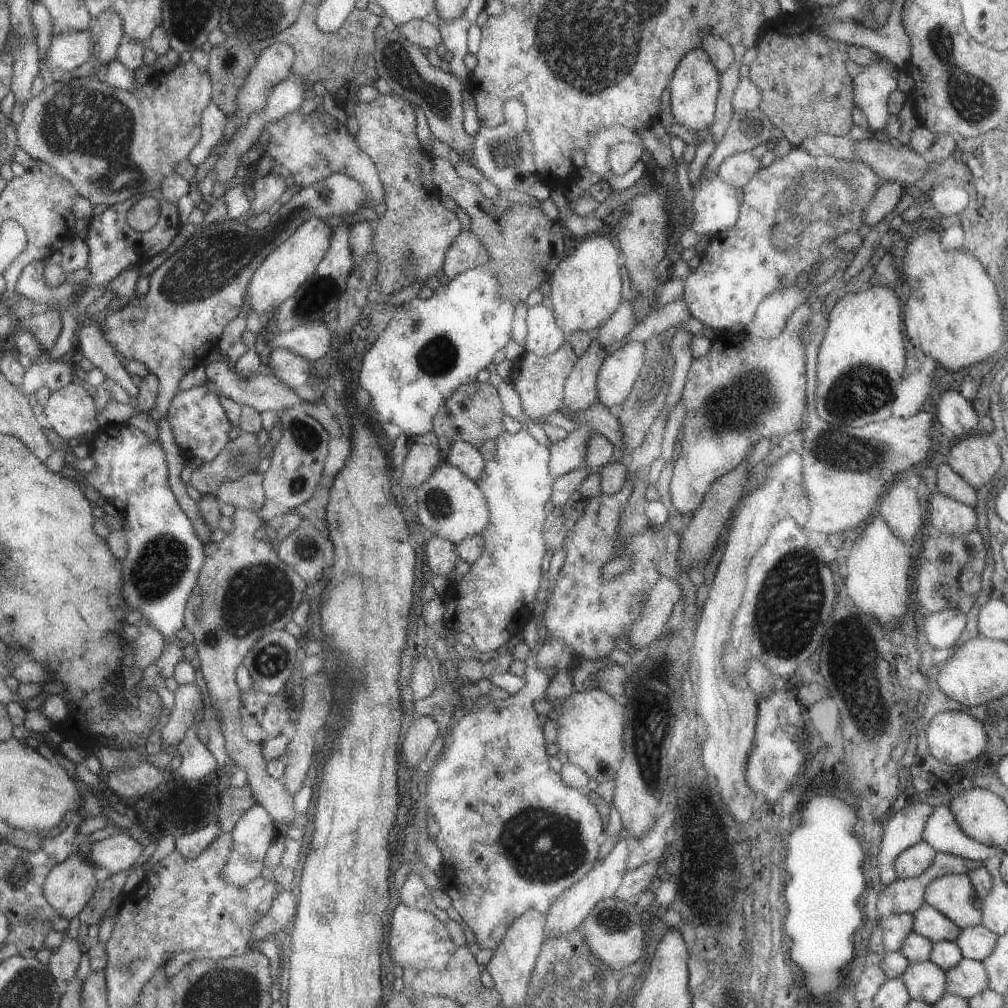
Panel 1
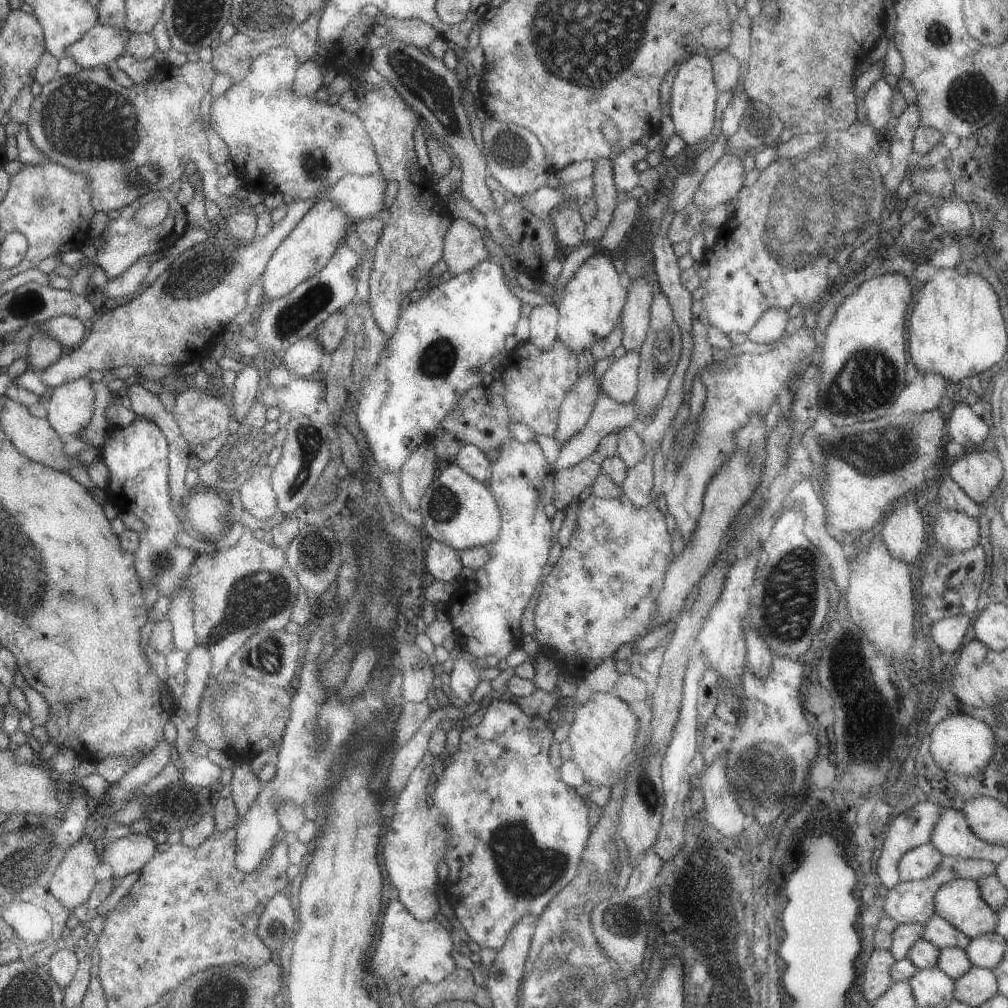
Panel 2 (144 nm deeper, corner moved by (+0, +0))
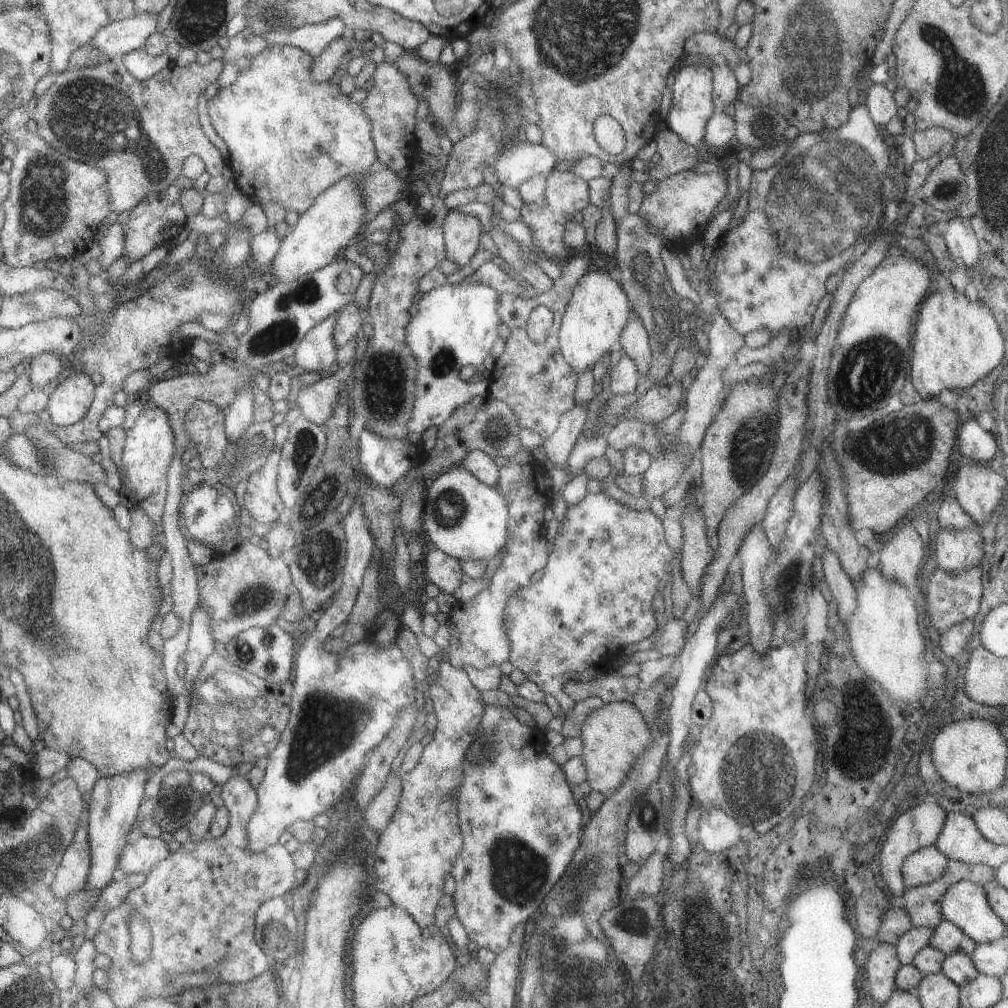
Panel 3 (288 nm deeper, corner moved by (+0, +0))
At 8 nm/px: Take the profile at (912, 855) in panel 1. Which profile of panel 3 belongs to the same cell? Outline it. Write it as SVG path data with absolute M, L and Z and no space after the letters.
M935 846L913 852L909 858L905 858L905 862L901 866L905 890L939 880L945 874L947 862L949 862L949 858L945 858Z

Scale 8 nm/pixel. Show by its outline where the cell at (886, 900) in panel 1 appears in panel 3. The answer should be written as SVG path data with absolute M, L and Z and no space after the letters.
M949 860L947 862L947 868L945 868L945 874L931 882L931 884L923 884L923 886L915 886L915 888L909 888L905 890L905 894L901 898L895 898L893 904L895 906L901 906L901 910L905 910L911 918L911 924L913 928L931 928L935 930L939 922L943 922L943 916L941 916L941 900L945 896L945 892L949 890L949 886L961 882L961 880L967 880L967 882L975 882L975 884L989 884L991 880L995 878L995 870L991 866L971 866L971 864L963 864L963 862L955 862L955 860Z

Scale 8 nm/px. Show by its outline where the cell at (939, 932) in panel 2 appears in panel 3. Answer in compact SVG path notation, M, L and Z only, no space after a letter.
M943 920L933 930L929 946L933 946L939 952L943 952L945 956L957 954L957 952L971 956L971 952L977 948L977 942L971 940L967 934L963 934L955 924Z

